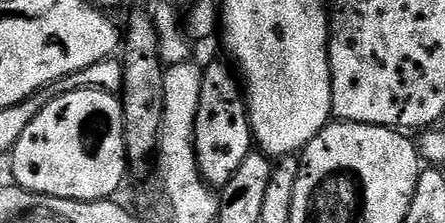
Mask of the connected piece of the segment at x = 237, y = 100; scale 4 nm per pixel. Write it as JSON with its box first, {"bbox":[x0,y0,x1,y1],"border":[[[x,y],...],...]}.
{"bbox":[193,61,255,188],"border":[[[228,61],[225,62],[213,62],[210,66],[204,67],[203,88],[199,92],[199,110],[195,112],[193,147],[197,157],[197,167],[201,177],[213,188],[225,186],[227,180],[235,176],[239,164],[247,160],[250,150],[255,146],[242,83],[234,67]]]}

